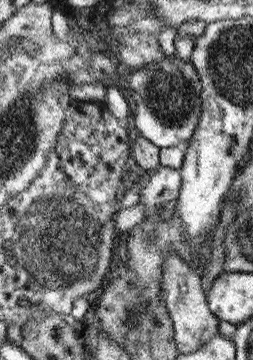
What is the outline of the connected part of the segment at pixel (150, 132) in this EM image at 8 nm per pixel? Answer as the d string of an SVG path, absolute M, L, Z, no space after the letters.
M178 55L166 57L161 62L154 62L140 68L126 70L127 80L125 80L125 97L131 106L134 116L135 126L141 136L144 136L149 142L155 144L160 149L170 146L185 147L194 136L198 128L199 117L202 114L202 81L201 75L195 70L190 60L181 60Z

